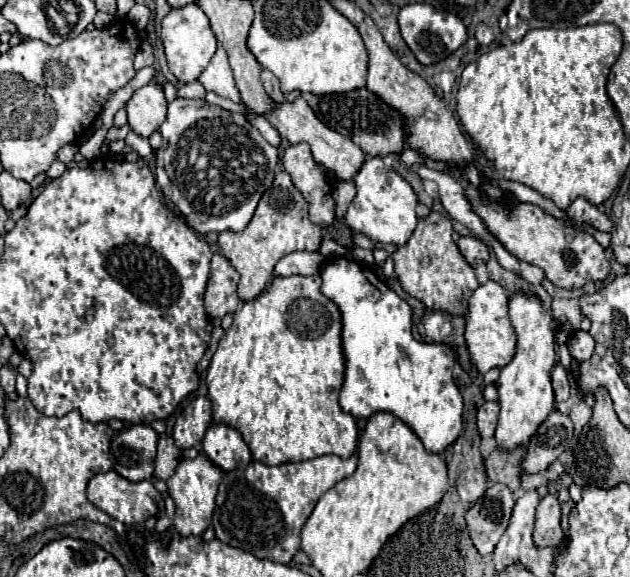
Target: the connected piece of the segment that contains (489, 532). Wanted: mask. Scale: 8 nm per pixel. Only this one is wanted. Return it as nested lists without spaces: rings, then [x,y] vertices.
[[[493,483],[487,493],[467,511],[467,529],[477,551],[493,551],[505,533],[515,497],[507,485]]]

